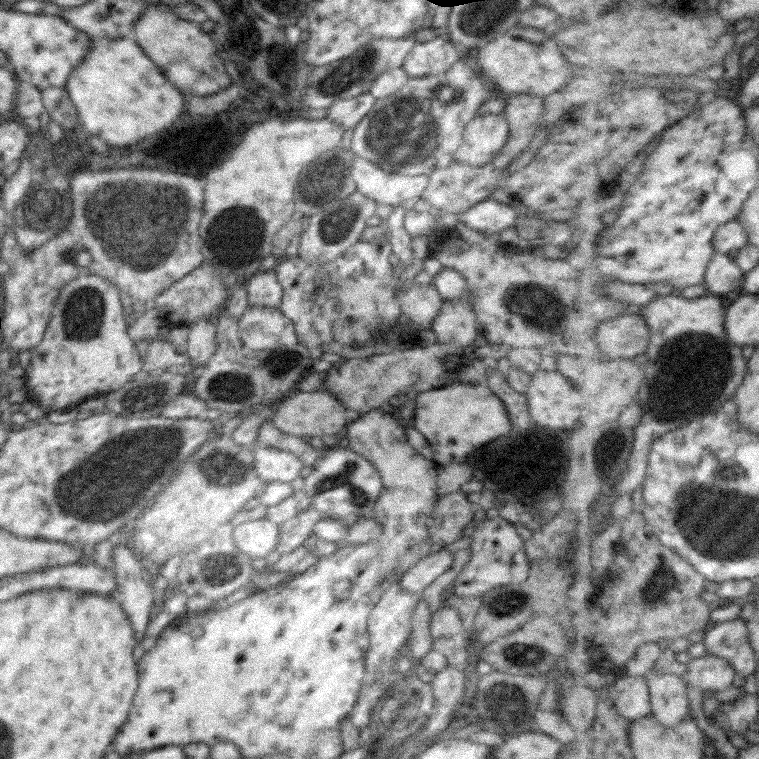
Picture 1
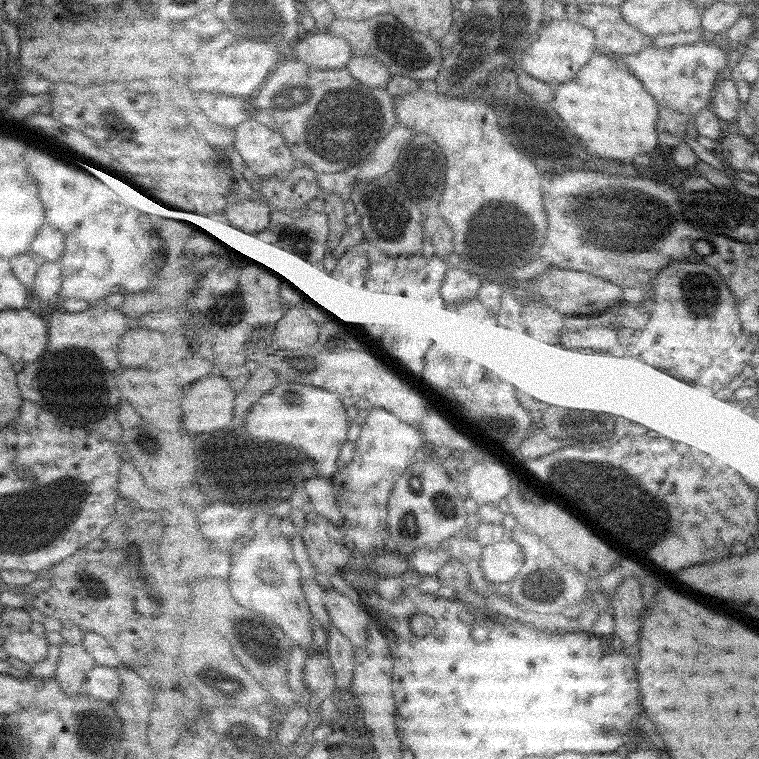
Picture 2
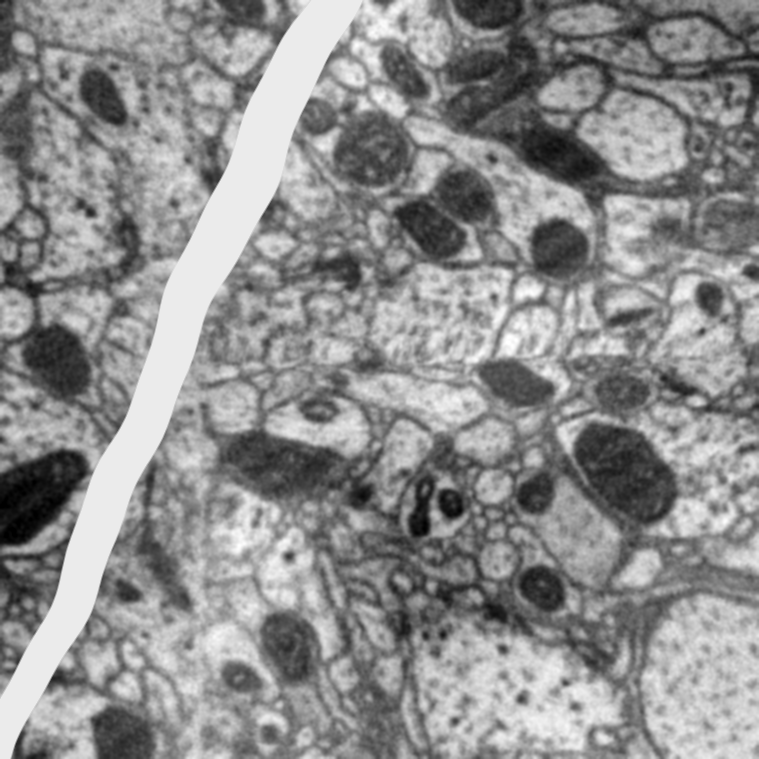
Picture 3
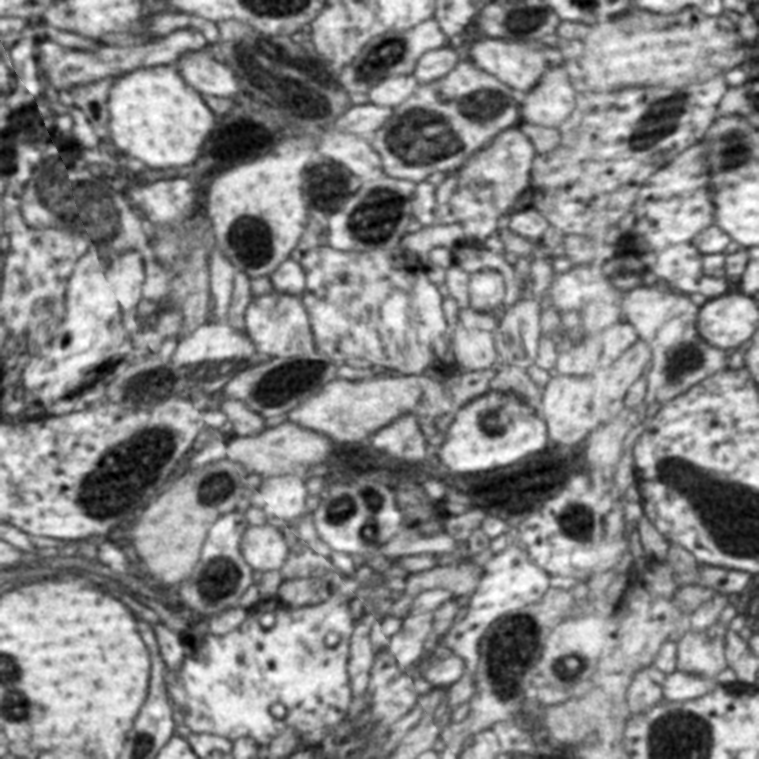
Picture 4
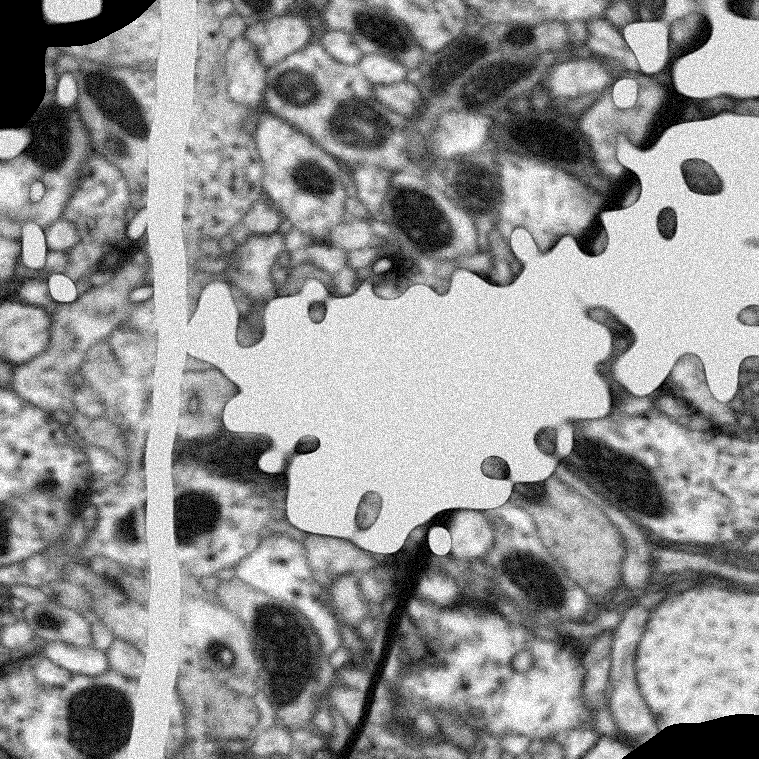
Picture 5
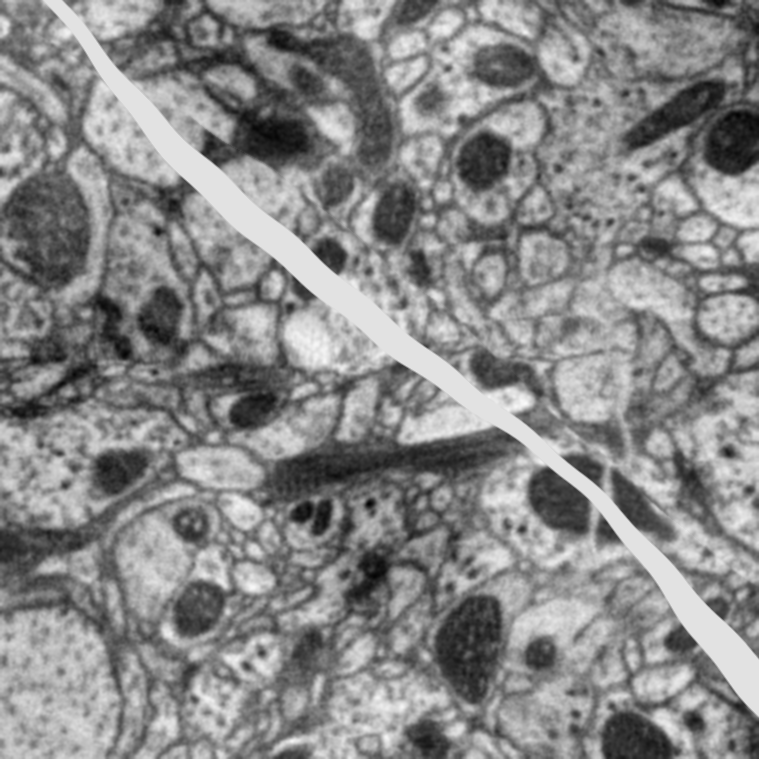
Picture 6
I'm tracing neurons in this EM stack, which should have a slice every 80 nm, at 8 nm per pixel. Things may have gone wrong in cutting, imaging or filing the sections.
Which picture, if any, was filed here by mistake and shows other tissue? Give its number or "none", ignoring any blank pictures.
none

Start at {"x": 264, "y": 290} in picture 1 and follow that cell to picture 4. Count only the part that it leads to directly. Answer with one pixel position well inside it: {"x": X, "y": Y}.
{"x": 288, "y": 278}

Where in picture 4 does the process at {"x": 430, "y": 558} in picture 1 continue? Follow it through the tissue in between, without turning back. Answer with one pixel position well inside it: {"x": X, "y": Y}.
{"x": 407, "y": 639}

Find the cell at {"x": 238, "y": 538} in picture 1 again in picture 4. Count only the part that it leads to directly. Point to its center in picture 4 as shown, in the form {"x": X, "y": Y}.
{"x": 262, "y": 549}

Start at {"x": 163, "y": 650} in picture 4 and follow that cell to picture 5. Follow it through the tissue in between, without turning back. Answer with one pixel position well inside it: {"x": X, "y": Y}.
{"x": 599, "y": 661}

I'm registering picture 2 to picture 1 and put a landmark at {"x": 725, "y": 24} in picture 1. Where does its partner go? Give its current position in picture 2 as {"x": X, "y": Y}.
{"x": 32, "y": 37}

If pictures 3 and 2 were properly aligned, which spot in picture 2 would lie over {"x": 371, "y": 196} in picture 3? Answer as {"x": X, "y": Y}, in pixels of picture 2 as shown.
{"x": 332, "y": 171}

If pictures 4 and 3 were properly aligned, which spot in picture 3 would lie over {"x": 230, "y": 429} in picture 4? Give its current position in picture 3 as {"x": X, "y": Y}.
{"x": 549, "y": 422}

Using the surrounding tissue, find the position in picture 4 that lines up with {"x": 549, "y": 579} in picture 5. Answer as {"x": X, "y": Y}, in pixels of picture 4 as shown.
{"x": 205, "y": 583}

